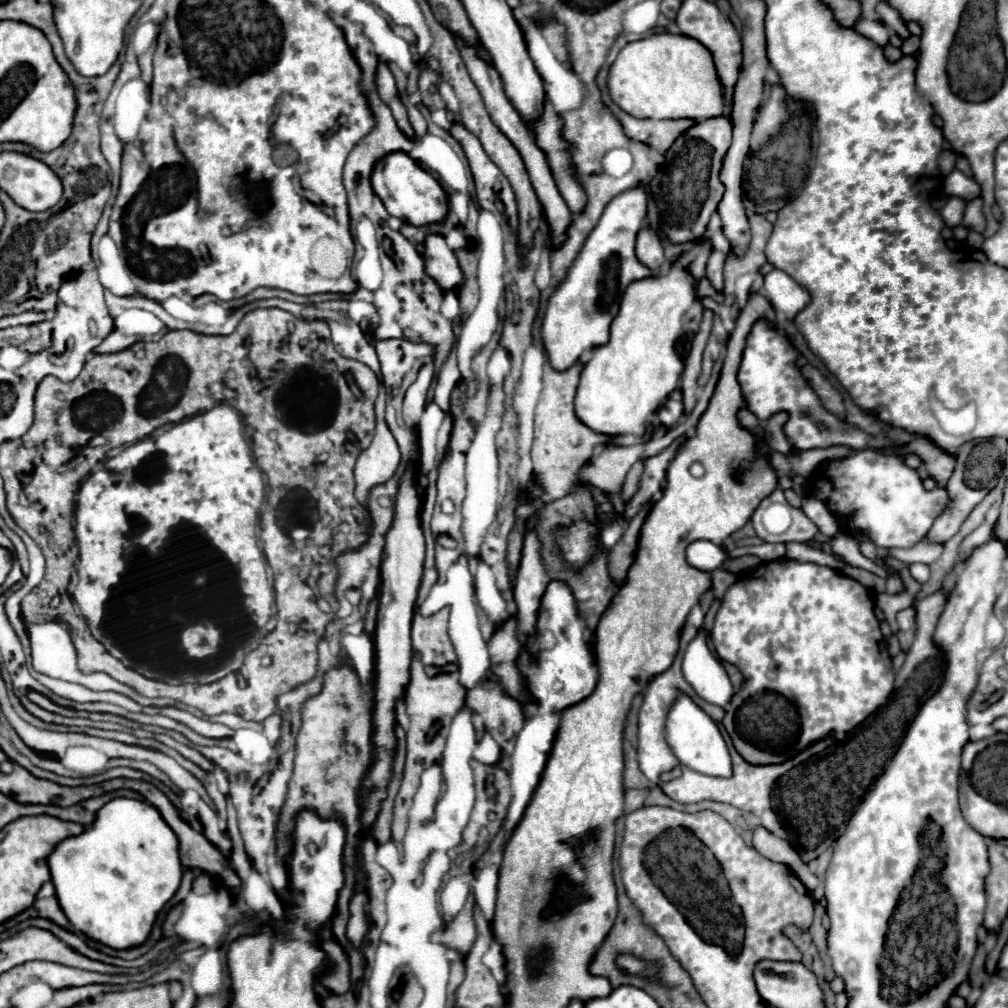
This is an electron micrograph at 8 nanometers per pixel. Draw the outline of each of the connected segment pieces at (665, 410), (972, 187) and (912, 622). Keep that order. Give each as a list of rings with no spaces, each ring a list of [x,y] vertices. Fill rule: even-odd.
[[[676,389],[668,401],[658,409],[658,419],[662,423],[662,427],[670,429],[678,423],[678,419],[684,415],[684,407],[682,407],[682,393]]]
[[[954,169],[946,177],[946,193],[952,197],[960,197],[964,201],[970,201],[980,195],[980,185],[976,185],[976,181],[972,177],[966,177],[962,171]]]
[[[908,607],[908,609],[898,611],[896,621],[898,621],[900,631],[912,631],[916,627],[916,611],[914,611],[914,607]]]

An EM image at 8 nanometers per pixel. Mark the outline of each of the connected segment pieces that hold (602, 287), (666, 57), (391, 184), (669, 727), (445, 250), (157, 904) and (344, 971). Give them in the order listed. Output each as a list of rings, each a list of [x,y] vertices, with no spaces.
[[[642,187],[624,191],[600,217],[600,223],[588,235],[576,263],[568,269],[564,283],[548,299],[548,307],[542,319],[542,341],[548,351],[550,365],[556,371],[566,371],[580,359],[586,349],[606,345],[610,339],[610,323],[618,313],[622,293],[634,281],[652,277],[652,271],[644,267],[634,253],[636,235],[644,225],[646,217],[646,191]]]
[[[656,33],[628,43],[608,71],[612,101],[638,119],[708,119],[724,111],[722,85],[710,51],[686,35]]]
[[[404,151],[384,155],[384,159],[376,161],[370,181],[374,193],[382,199],[388,213],[402,219],[404,223],[428,225],[428,223],[442,221],[448,213],[448,199],[442,185]]]
[[[684,693],[676,695],[672,707],[668,707],[666,715],[666,727],[664,727],[666,743],[670,745],[672,753],[678,757],[678,761],[702,775],[712,777],[730,777],[732,775],[732,761],[726,747],[726,741],[716,727],[716,723]]]
[[[428,235],[422,245],[422,259],[424,259],[424,271],[444,291],[456,291],[462,285],[462,271],[458,265],[458,259],[454,251],[446,245],[446,239],[442,235]]]
[[[116,797],[98,809],[96,819],[80,835],[60,841],[48,855],[56,899],[76,931],[100,941],[112,949],[130,949],[142,945],[166,901],[176,893],[182,879],[178,857],[178,839],[164,823],[160,811],[146,801]]]
[[[322,943],[322,949],[326,951],[326,955],[328,955],[330,963],[332,963],[332,969],[320,981],[332,993],[342,995],[342,993],[346,993],[350,989],[350,963],[348,963],[348,955],[344,953],[344,949],[338,943]]]

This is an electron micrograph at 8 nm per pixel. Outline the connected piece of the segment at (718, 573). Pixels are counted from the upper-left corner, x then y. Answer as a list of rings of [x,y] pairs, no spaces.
[[[714,569],[710,573],[710,579],[712,579],[712,591],[714,591],[714,597],[716,599],[722,599],[722,595],[726,593],[726,589],[736,581],[736,575],[724,571],[724,569]]]

